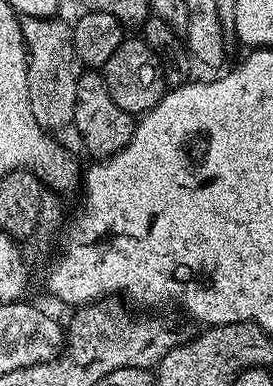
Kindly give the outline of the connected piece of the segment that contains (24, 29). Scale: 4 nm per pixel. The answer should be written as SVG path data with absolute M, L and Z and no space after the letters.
M56 17L19 18L22 38L25 39L28 50L29 103L37 123L49 133L58 133L58 130L69 128L73 124L76 83L80 76L78 60L74 54L73 28L68 21L58 20Z

